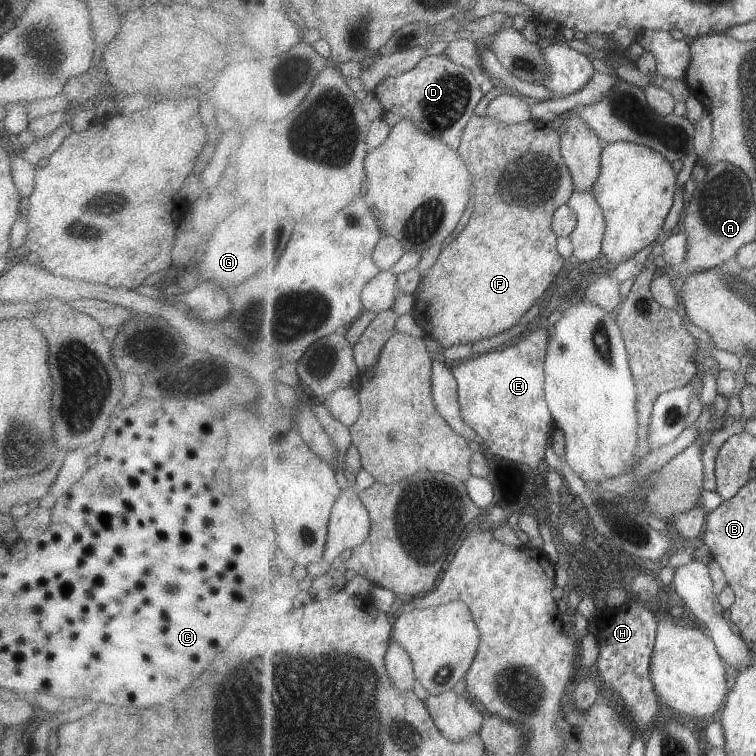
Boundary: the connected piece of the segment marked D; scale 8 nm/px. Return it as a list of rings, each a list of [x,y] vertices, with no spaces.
[[[445,54],[429,55],[421,62],[417,63],[415,68],[403,72],[397,76],[389,76],[385,80],[381,80],[376,86],[374,94],[381,100],[383,108],[385,108],[384,119],[390,128],[394,127],[398,122],[405,118],[413,120],[415,124],[427,132],[429,136],[441,138],[443,142],[447,142],[453,150],[459,148],[466,126],[474,116],[475,106],[479,104],[479,100],[485,95],[481,93],[479,88],[481,74],[467,66],[459,66],[455,60],[451,60]]]

